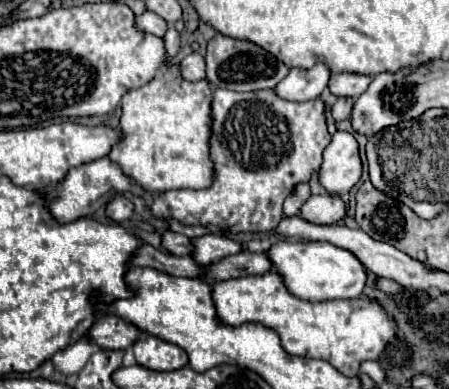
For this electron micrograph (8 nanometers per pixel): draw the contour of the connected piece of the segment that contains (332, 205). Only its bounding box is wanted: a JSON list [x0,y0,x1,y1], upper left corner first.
[302,195,346,225]

